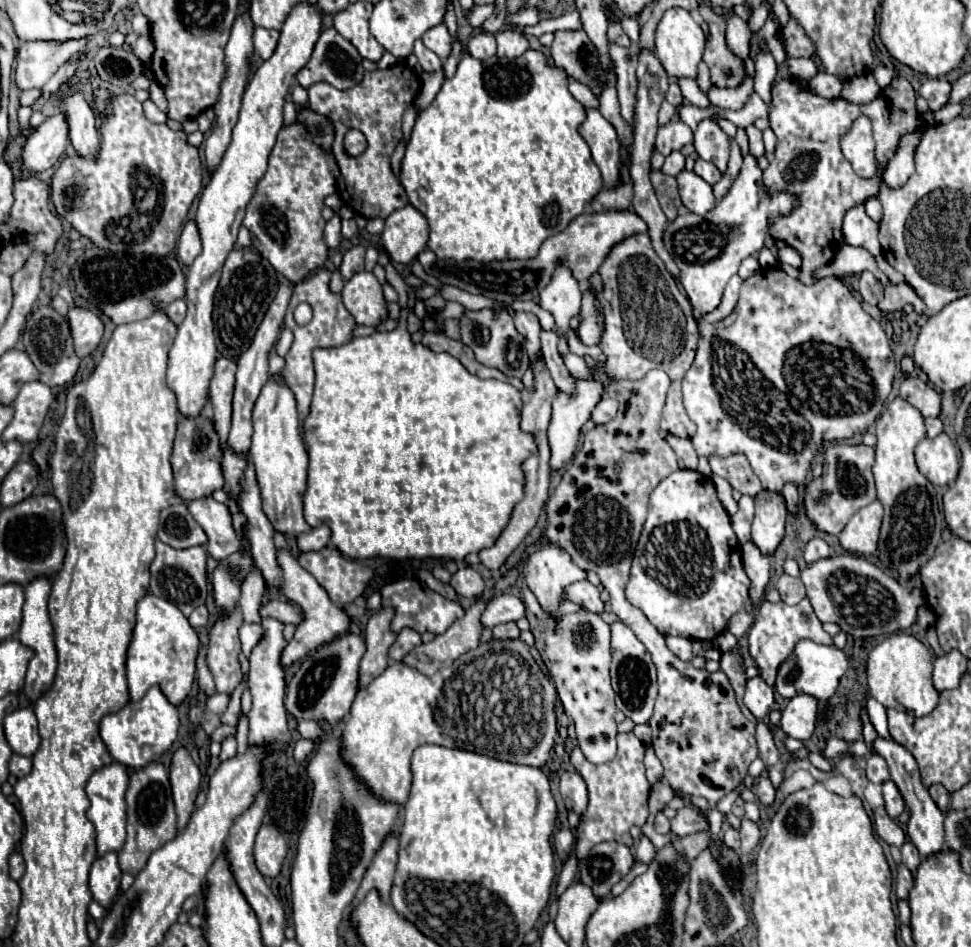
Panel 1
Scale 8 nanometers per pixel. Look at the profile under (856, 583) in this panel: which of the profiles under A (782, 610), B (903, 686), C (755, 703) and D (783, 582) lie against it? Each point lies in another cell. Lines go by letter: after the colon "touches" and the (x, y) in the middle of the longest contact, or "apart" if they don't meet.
A: touches (813, 609)
B: touches (896, 632)
C: apart
D: touches (803, 585)

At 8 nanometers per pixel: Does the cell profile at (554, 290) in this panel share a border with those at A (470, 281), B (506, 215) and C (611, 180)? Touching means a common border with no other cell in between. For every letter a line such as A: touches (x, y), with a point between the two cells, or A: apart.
A: touches (553, 276)
B: apart
C: apart

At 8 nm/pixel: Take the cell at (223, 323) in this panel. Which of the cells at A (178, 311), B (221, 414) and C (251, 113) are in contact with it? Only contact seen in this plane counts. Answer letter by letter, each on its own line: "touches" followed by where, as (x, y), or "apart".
A: apart
B: touches (227, 358)
C: touches (213, 303)

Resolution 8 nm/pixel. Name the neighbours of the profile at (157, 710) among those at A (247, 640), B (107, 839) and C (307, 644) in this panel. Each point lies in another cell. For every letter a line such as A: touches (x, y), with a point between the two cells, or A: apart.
A: apart
B: touches (121, 764)
C: apart

